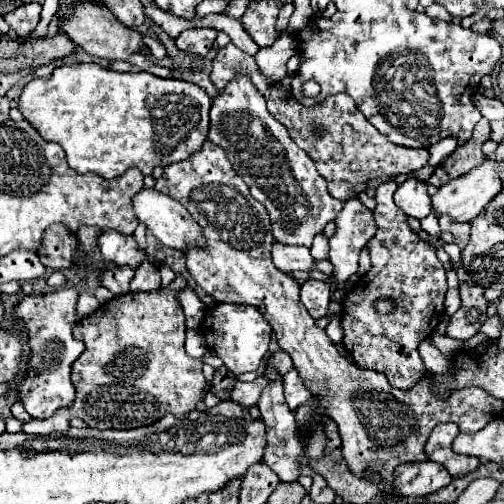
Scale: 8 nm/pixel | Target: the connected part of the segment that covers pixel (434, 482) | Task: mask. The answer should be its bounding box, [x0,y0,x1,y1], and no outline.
[393,460,453,496]

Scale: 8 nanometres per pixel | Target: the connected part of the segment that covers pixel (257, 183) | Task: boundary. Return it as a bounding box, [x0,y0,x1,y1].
[209,76,343,248]

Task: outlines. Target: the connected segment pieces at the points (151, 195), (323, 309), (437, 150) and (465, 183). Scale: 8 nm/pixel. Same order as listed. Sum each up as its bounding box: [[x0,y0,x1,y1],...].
[[133,188,205,252],[299,280,331,320],[429,136,457,166],[431,158,503,222]]

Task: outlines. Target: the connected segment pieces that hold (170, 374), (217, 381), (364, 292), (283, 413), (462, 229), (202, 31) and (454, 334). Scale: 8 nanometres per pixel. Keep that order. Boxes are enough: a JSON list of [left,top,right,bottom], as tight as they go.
[[25,276,205,434],[211,366,235,400],[341,178,447,390],[257,369,303,482],[449,224,469,248],[175,28,217,58],[447,284,489,340]]

